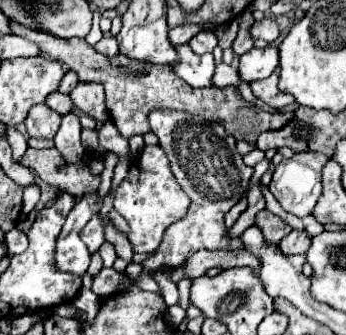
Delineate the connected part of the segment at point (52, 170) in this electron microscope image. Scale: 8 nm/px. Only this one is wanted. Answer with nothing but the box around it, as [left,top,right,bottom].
[21,149,101,195]

